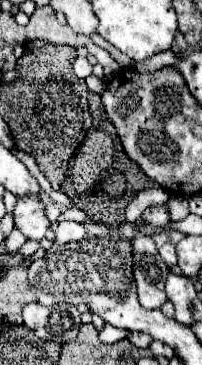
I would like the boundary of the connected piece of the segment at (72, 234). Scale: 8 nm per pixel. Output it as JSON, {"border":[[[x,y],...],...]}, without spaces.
{"border":[[[61,221],[57,227],[57,245],[67,245],[85,237],[85,227],[77,221]]]}

